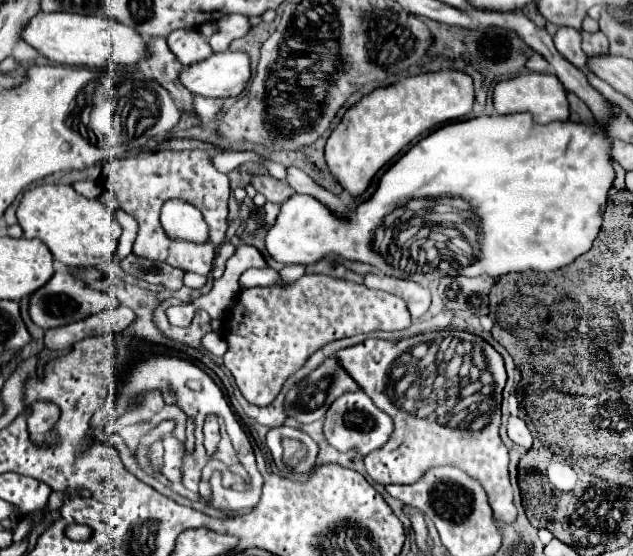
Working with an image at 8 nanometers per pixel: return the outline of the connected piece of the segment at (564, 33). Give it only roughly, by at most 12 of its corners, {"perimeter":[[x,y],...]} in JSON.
{"perimeter":[[559,27],[553,37],[557,51],[579,69],[587,55],[573,27]]}

